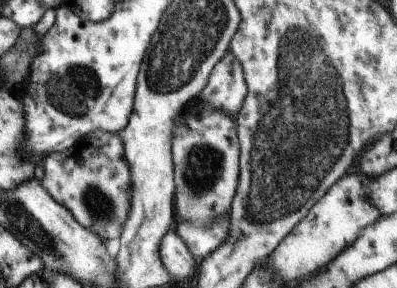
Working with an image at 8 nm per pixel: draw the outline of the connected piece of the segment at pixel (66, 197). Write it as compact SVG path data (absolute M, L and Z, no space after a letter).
M93 131L68 150L48 154L40 163L42 187L72 214L76 223L105 241L119 236L129 210L131 188L121 139L115 133Z

